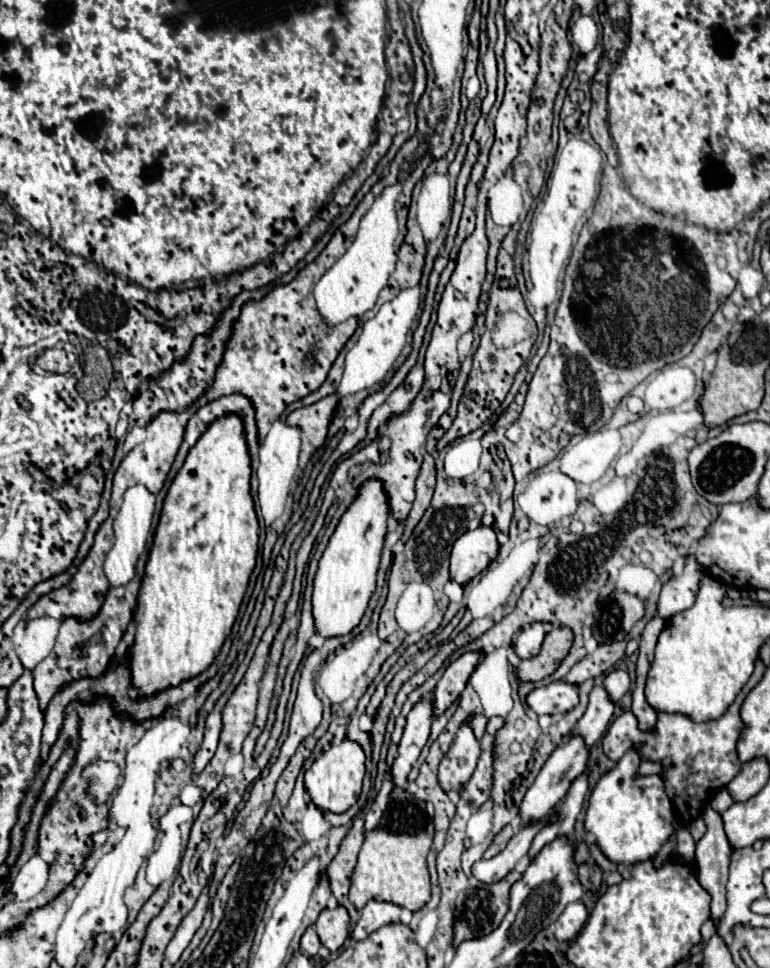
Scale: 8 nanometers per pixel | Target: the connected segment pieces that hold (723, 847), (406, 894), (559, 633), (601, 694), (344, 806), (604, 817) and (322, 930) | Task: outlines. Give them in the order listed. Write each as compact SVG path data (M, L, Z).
M708 807L702 815L708 831L696 843L696 869L700 885L712 895L710 903L710 919L718 927L718 921L726 911L726 881L728 881L728 865L732 847L724 835L720 815Z
M396 791L382 815L380 825L366 833L358 855L358 865L352 875L350 901L360 911L368 901L390 901L404 909L418 911L431 898L431 880L426 867L426 855L434 837L432 817L426 803L408 791Z
M558 627L546 633L546 639L542 643L542 651L536 657L522 659L518 665L518 679L520 681L542 681L548 675L552 675L562 659L568 655L572 647L572 629L570 627Z
M598 685L590 693L590 703L582 719L576 723L576 727L570 731L570 737L582 735L584 743L592 747L610 725L610 719L614 715L614 703L608 699L608 693Z
M344 739L340 745L334 745L326 753L322 753L304 775L304 787L312 803L322 811L332 811L332 813L348 811L358 801L358 795L362 789L364 761L366 757L360 745L350 739Z
M636 749L628 751L614 769L610 769L594 787L588 811L586 811L586 831L596 835L598 847L614 863L638 863L654 857L674 833L672 803L664 791L664 781L652 775L638 775L640 755Z
M338 905L336 909L324 909L316 921L318 937L322 945L326 945L330 951L338 951L342 947L348 937L348 929L350 917L342 905Z

